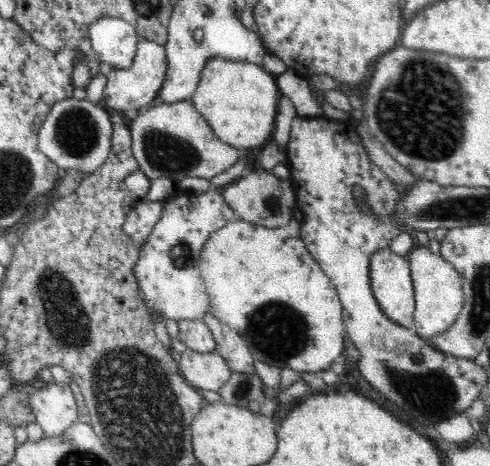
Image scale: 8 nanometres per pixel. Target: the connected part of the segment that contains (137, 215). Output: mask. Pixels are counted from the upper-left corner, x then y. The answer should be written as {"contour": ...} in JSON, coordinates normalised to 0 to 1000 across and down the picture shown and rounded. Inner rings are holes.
{"contour":[[[337,429],[329,431],[280,431],[259,461],[251,494],[271,515],[280,530],[296,524],[314,483],[322,476],[333,453]]]}

